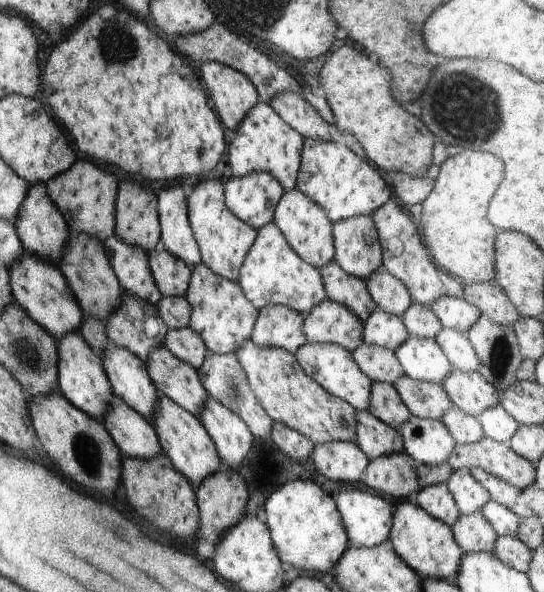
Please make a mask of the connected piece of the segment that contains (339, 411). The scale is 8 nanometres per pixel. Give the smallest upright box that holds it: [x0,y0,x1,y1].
[235,338,356,445]

